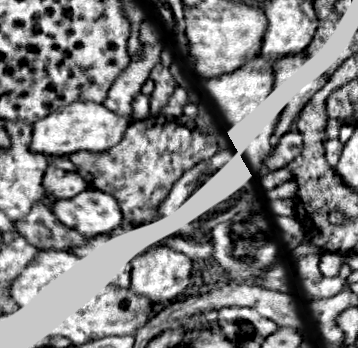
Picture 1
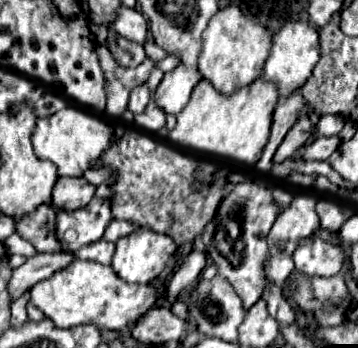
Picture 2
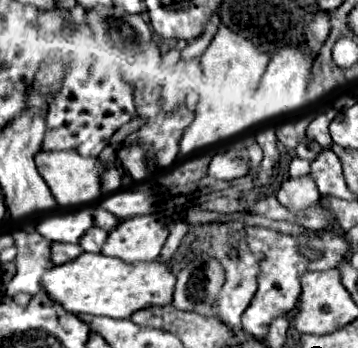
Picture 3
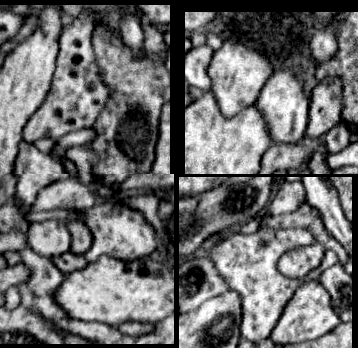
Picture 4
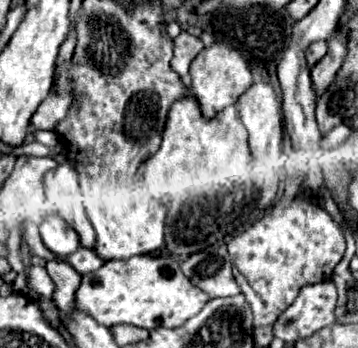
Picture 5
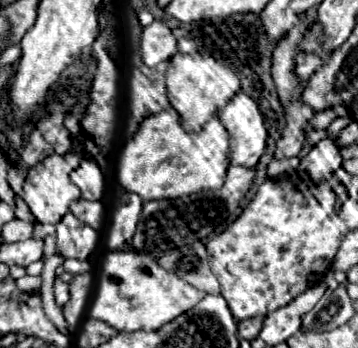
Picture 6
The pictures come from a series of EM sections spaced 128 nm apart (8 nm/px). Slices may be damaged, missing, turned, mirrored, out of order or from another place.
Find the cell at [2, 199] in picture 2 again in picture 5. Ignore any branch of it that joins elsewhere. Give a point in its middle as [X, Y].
[24, 74]

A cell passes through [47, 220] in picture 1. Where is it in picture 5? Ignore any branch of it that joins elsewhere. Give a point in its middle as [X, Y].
[2, 169]

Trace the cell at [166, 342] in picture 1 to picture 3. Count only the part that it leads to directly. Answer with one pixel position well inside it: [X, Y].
[198, 334]

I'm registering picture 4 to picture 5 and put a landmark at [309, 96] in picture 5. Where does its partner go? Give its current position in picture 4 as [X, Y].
[321, 105]

